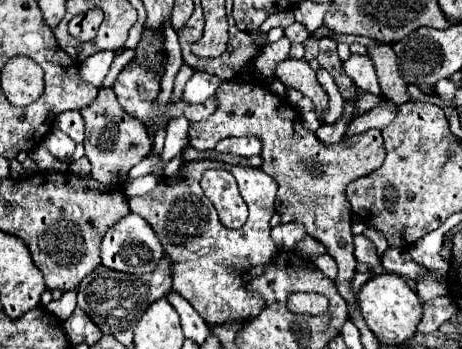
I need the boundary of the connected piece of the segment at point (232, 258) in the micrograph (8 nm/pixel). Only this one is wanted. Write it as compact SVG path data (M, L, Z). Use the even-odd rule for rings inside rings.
M202 158L202 160L182 162L176 176L162 178L162 182L158 182L154 190L150 190L144 196L130 198L128 204L130 204L130 210L134 214L142 216L154 228L154 232L158 232L158 240L162 244L164 256L170 260L170 264L174 268L170 290L182 294L182 298L186 298L192 304L192 308L206 320L206 324L214 326L214 324L224 324L224 322L234 322L234 320L252 320L264 308L262 296L248 290L248 270L252 266L268 262L276 252L276 246L270 238L270 218L274 214L274 198L276 198L276 182L266 172L262 172L260 168L242 166L242 164L228 164L228 162L220 162L220 160L212 160L212 158ZM210 168L224 168L228 172L232 172L234 178L238 180L240 194L242 194L242 198L250 210L246 224L238 230L224 228L218 220L218 214L216 214L212 202L202 194L200 180L202 180L202 174Z

